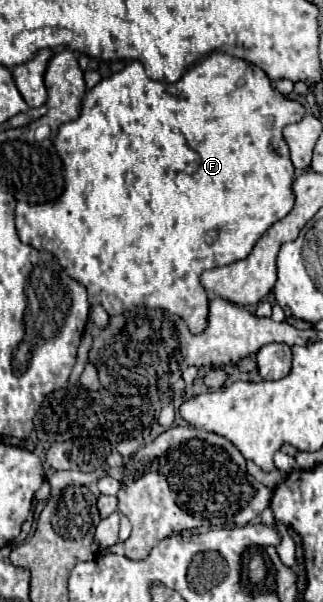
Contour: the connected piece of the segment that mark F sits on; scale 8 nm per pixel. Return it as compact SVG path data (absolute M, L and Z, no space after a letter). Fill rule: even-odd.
M212 53L202 63L194 65L180 81L176 83L160 83L148 79L144 73L142 63L132 61L128 63L120 73L102 79L98 85L86 91L82 101L82 113L76 121L64 123L56 135L56 149L58 155L62 155L64 163L64 175L66 175L66 191L62 193L62 199L58 203L50 203L50 207L30 207L28 203L16 205L16 229L24 243L30 243L38 249L46 249L54 253L54 257L66 267L68 275L78 279L88 289L88 301L90 305L104 305L104 309L110 315L118 315L124 309L132 309L136 305L152 307L152 309L164 309L170 311L186 321L190 331L198 333L206 329L206 317L208 317L208 295L206 289L200 283L200 273L206 269L230 265L234 261L246 259L254 247L254 243L262 237L262 233L286 217L294 207L294 167L290 161L288 145L284 141L282 129L290 123L302 121L306 115L306 109L302 103L284 97L276 91L268 75L238 57L226 55L226 53Z

